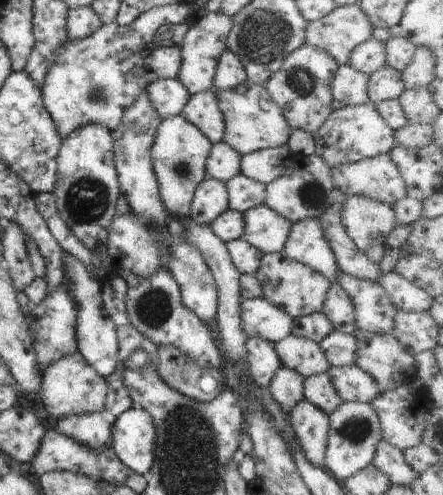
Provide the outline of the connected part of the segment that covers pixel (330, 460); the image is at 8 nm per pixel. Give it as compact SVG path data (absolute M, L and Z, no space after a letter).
M343 402L328 415L326 454L324 468L337 479L347 479L372 463L376 445L382 439L383 430L377 413L371 404Z

